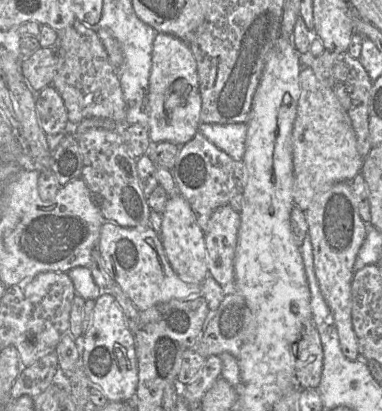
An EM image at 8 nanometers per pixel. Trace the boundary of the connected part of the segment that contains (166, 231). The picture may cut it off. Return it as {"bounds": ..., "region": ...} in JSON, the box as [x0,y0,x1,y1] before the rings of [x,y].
{"bounds":[160,194,211,284],"region":[[[181,194],[170,197],[167,201],[162,213],[160,240],[171,267],[182,280],[202,284],[207,275],[211,275],[207,264],[205,234],[198,225],[190,204]]]}

